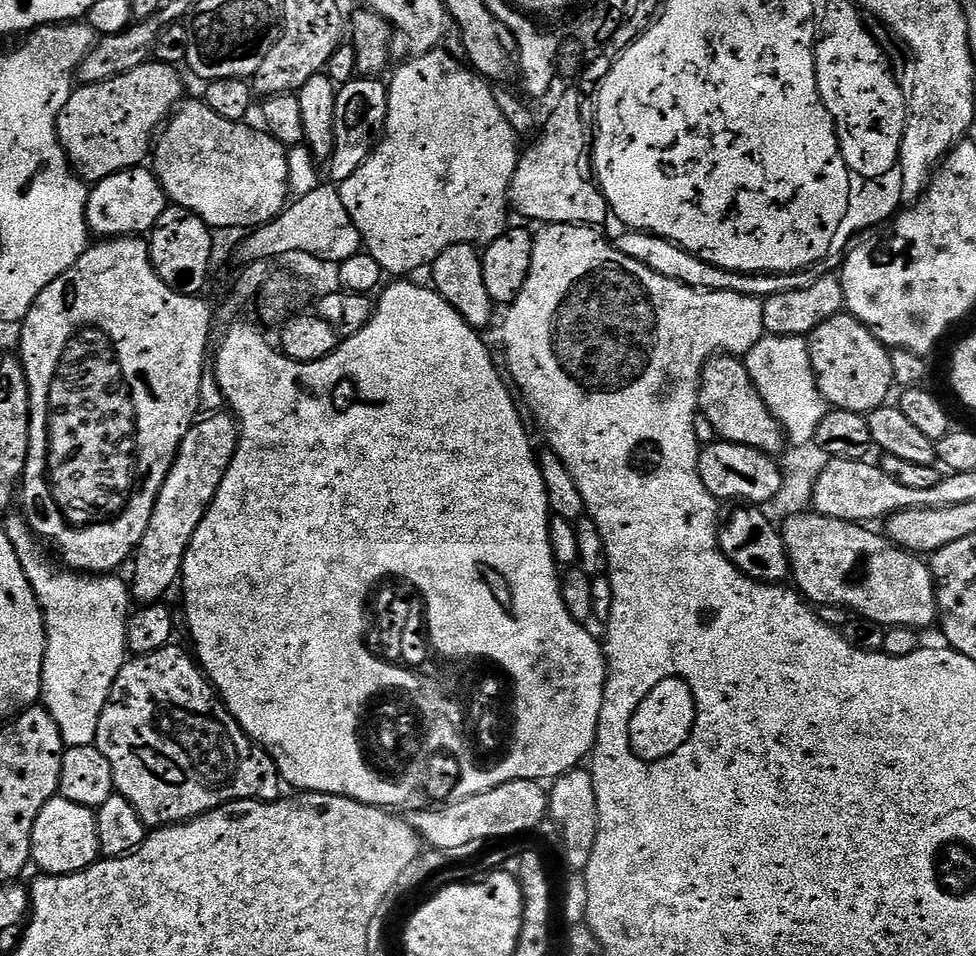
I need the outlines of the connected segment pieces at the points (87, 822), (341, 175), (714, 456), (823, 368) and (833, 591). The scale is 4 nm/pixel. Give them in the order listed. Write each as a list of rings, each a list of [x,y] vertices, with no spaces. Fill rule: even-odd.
[[[53,796],[46,806],[42,806],[42,814],[38,814],[34,822],[31,863],[37,864],[41,873],[65,876],[86,870],[99,859],[101,854],[95,811],[78,806],[78,802],[70,802],[65,796]]]
[[[359,77],[339,87],[335,100],[335,148],[328,161],[329,179],[333,183],[339,184],[350,178],[376,148],[383,136],[387,113],[388,90],[381,79]]]
[[[717,439],[715,443],[705,444],[700,449],[698,470],[706,490],[715,496],[717,501],[747,502],[759,506],[772,500],[783,484],[781,465],[769,453],[760,452],[757,448],[732,444],[728,440]]]
[[[841,314],[822,322],[812,332],[808,340],[810,362],[816,372],[817,385],[827,403],[833,409],[841,408],[847,412],[867,414],[876,408],[885,407],[889,403],[888,395],[894,389],[892,378],[892,358],[889,349],[880,343],[872,329],[851,314]]]
[[[814,510],[793,511],[783,521],[782,535],[795,587],[813,605],[836,605],[888,628],[933,627],[938,609],[931,567],[917,553],[868,528],[860,522],[819,516]]]

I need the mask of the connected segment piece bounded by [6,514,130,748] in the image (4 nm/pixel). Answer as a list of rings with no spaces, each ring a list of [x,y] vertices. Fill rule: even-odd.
[[[9,515],[6,531],[14,546],[14,554],[18,554],[18,562],[22,562],[22,570],[30,582],[36,595],[38,606],[44,612],[44,629],[46,630],[46,654],[42,666],[42,704],[58,722],[58,730],[62,734],[65,745],[86,746],[95,744],[98,734],[98,718],[102,718],[102,710],[110,698],[110,690],[114,686],[114,678],[118,678],[118,670],[122,670],[124,661],[129,655],[128,621],[130,619],[130,588],[119,580],[116,574],[89,574],[77,572],[67,566],[61,566],[43,548],[41,537],[33,532],[31,525],[23,515]]]

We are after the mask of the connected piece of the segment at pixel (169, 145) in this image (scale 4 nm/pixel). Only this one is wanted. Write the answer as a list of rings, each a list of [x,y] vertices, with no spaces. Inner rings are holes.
[[[185,103],[163,125],[154,144],[154,160],[156,156],[154,171],[169,201],[175,207],[198,214],[198,218],[205,220],[213,230],[219,228],[253,230],[262,224],[270,223],[290,203],[289,149],[277,142],[266,130],[261,130],[259,127],[251,128],[248,122],[227,120],[222,118],[222,114],[214,114],[214,110],[210,110],[210,106],[206,103],[187,104]]]

